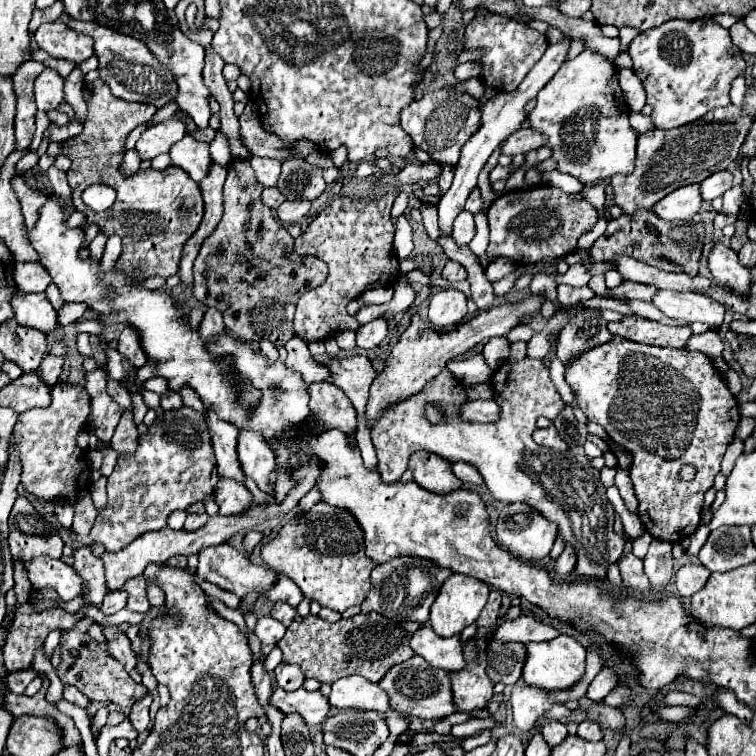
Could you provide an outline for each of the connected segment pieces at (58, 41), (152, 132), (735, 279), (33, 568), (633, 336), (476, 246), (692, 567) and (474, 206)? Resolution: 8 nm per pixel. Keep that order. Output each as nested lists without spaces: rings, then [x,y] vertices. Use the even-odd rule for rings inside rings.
[[[64,22],[42,24],[36,30],[34,38],[38,48],[48,52],[52,58],[70,60],[74,64],[80,64],[94,54],[92,38],[78,34],[76,30],[68,28]]]
[[[176,112],[172,118],[148,128],[136,144],[136,150],[142,160],[156,158],[162,152],[168,152],[170,146],[186,136],[186,112]]]
[[[714,242],[708,256],[708,270],[718,286],[726,286],[740,296],[744,296],[750,288],[750,272],[738,262],[736,252],[724,242]]]
[[[42,556],[28,562],[26,570],[36,590],[40,590],[42,586],[50,586],[66,602],[74,598],[84,598],[84,580],[78,576],[76,570],[72,570],[72,566],[62,560]]]
[[[624,316],[618,322],[610,322],[608,330],[626,340],[670,348],[684,348],[686,340],[692,336],[690,326],[666,326],[640,316]]]
[[[478,212],[474,215],[476,223],[476,234],[468,244],[470,250],[480,258],[481,266],[484,270],[489,265],[486,249],[489,244],[489,226],[486,212]]]
[[[686,564],[676,572],[676,588],[680,596],[690,598],[694,592],[698,592],[710,576],[710,570],[706,570],[702,564]]]
[[[474,188],[472,192],[470,192],[470,198],[466,200],[466,206],[464,206],[468,212],[478,212],[478,210],[484,210],[486,206],[482,204],[482,198],[480,198],[480,190],[478,188]]]

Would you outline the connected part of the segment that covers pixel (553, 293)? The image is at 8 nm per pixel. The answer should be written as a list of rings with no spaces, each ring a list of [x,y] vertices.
[[[534,274],[534,278],[532,278],[532,284],[530,284],[530,290],[532,292],[540,292],[540,290],[544,290],[546,292],[546,296],[548,296],[548,300],[554,304],[556,311],[560,307],[560,303],[557,299],[557,286],[558,284],[550,278],[550,276],[542,276],[542,274]]]

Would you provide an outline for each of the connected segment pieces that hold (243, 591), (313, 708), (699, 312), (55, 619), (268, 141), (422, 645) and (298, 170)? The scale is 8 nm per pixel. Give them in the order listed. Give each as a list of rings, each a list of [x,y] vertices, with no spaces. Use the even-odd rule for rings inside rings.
[[[228,544],[210,546],[202,550],[198,558],[200,564],[196,574],[202,580],[212,582],[222,590],[234,592],[240,598],[244,598],[250,590],[262,594],[276,580],[276,574],[272,570],[252,564],[242,552]]]
[[[276,688],[270,702],[284,714],[298,712],[308,726],[322,724],[326,718],[330,718],[330,702],[319,690],[308,691],[302,688],[286,692],[282,688]]]
[[[658,290],[654,296],[654,304],[658,310],[678,322],[692,324],[704,322],[710,328],[720,328],[726,308],[714,302],[710,296],[694,294],[694,292],[674,292],[674,290]]]
[[[24,604],[16,610],[14,624],[6,636],[4,644],[4,664],[8,672],[30,668],[34,650],[42,646],[48,632],[55,629],[71,630],[80,620],[78,615],[71,614],[61,608],[50,608],[38,612],[31,604]]]
[[[249,99],[249,101],[243,114],[250,114],[250,116],[240,118],[242,144],[248,148],[248,152],[252,156],[266,156],[266,158],[276,158],[276,160],[284,162],[288,158],[286,148],[290,148],[292,142],[282,142],[275,134],[264,132],[260,118],[258,118],[258,110],[254,106],[254,100]]]
[[[422,626],[410,640],[414,654],[422,656],[430,666],[442,668],[446,672],[460,670],[466,662],[462,656],[460,636],[442,638],[430,626]]]
[[[290,158],[282,164],[282,174],[278,180],[278,190],[288,198],[318,198],[326,188],[322,170],[308,164],[302,158]]]

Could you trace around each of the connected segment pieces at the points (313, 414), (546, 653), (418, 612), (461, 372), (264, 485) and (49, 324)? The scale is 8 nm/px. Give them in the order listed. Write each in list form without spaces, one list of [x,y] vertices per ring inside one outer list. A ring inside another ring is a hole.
[[[314,382],[308,386],[308,394],[310,394],[310,416],[306,418],[302,430],[310,432],[310,434],[320,434],[326,430],[342,430],[342,432],[350,432],[354,430],[356,424],[356,410],[354,406],[350,406],[350,398],[346,398],[346,394],[342,394],[342,390],[338,390],[338,386],[334,386],[332,382]]]
[[[558,636],[548,642],[528,642],[526,644],[526,662],[522,668],[522,680],[528,686],[568,688],[582,678],[584,664],[586,664],[586,650],[572,636]]]
[[[398,556],[398,558],[392,558],[390,562],[384,562],[380,566],[376,566],[372,570],[372,588],[370,588],[370,594],[366,596],[366,600],[362,602],[362,612],[368,614],[368,612],[378,612],[378,614],[384,614],[386,618],[392,618],[392,620],[400,620],[400,622],[406,622],[406,620],[412,620],[412,622],[418,622],[418,624],[426,624],[428,622],[428,614],[430,614],[430,606],[434,604],[436,596],[438,596],[438,590],[440,586],[444,584],[444,580],[454,574],[452,570],[442,570],[438,568],[436,562],[430,562],[426,558],[414,558],[414,556]],[[418,572],[422,576],[422,572],[426,572],[426,578],[428,578],[428,588],[422,588],[422,592],[418,594],[418,590],[410,590],[410,576]]]
[[[476,354],[476,356],[472,356],[468,360],[462,360],[462,362],[448,362],[448,370],[464,386],[490,382],[490,376],[492,376],[492,370],[490,370],[490,366],[488,366],[488,362],[484,360],[482,354]]]
[[[240,430],[238,458],[244,474],[252,476],[260,490],[268,490],[268,474],[276,468],[276,456],[266,438],[252,430]]]
[[[18,292],[12,300],[16,320],[26,328],[36,328],[44,334],[54,334],[62,330],[58,314],[44,294],[26,294]]]

